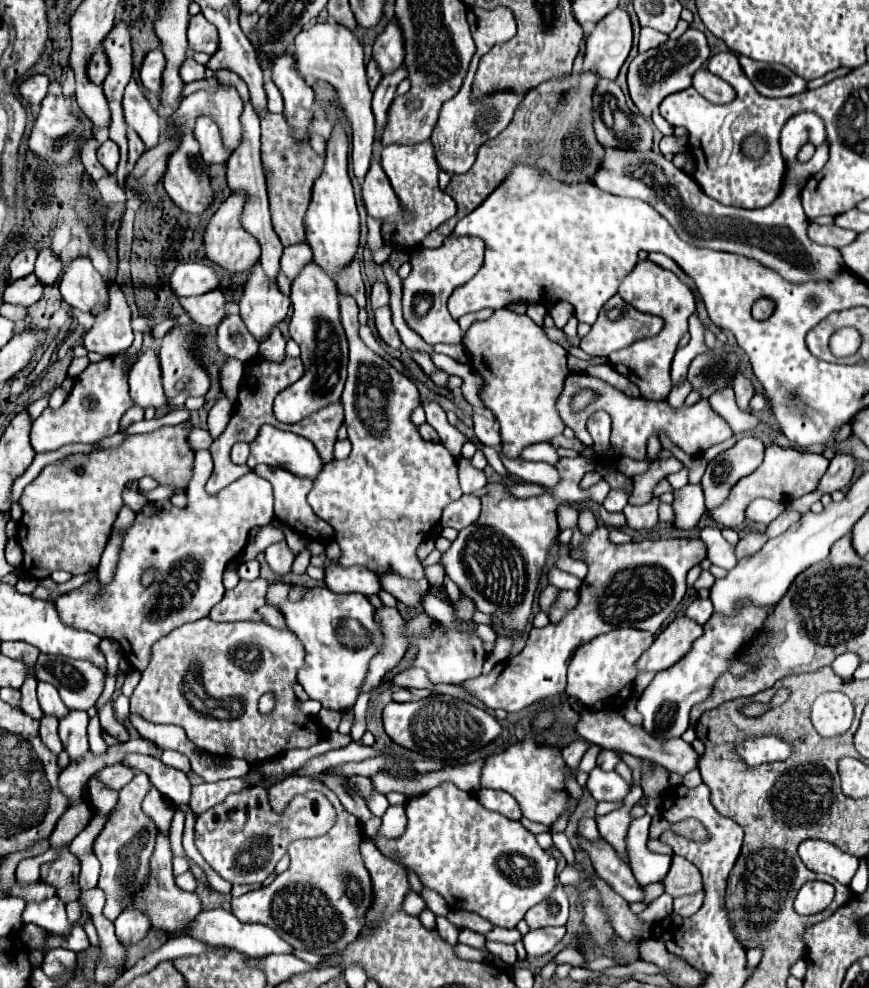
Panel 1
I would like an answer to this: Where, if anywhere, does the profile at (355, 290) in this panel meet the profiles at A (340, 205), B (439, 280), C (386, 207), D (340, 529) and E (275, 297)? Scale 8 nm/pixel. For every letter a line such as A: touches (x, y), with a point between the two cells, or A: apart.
A: touches (346, 268)
B: apart
C: apart
D: touches (351, 297)
E: apart

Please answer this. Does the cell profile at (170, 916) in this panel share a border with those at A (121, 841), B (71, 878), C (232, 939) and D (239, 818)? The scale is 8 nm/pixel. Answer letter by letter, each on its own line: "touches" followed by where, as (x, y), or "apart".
A: touches (150, 866)
B: apart
C: touches (191, 925)
D: apart

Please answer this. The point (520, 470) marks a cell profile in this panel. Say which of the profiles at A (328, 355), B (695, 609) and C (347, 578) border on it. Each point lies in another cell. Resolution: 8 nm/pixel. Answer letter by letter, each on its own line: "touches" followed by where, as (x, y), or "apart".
A: apart
B: apart
C: apart

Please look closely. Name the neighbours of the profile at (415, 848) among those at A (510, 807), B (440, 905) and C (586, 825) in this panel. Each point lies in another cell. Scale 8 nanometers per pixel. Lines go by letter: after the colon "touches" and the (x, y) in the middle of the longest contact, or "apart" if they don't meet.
A: touches (493, 811)
B: touches (439, 894)
C: apart

